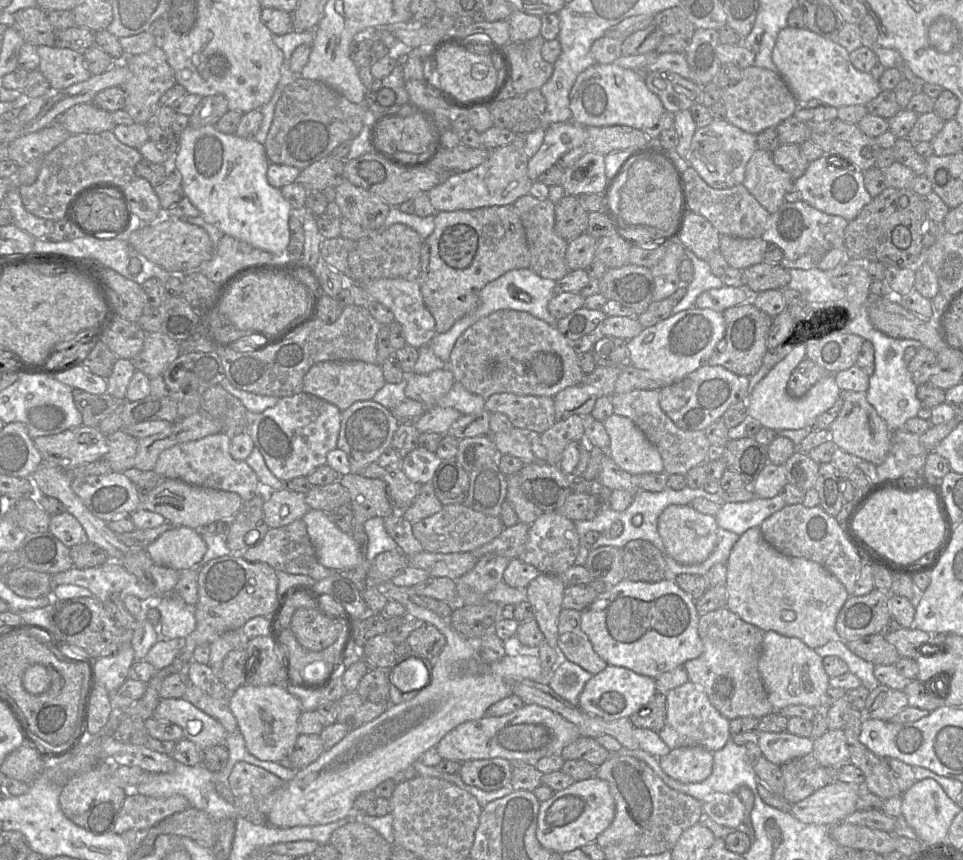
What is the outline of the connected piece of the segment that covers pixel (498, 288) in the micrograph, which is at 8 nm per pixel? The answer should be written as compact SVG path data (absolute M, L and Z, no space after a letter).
M530 268L508 271L499 278L489 282L479 293L477 307L458 320L447 332L436 334L430 341L429 346L434 354L446 364L447 368L451 351L457 339L464 333L464 331L480 319L499 310L528 312L534 317L556 327L558 320L548 311L548 304L554 296L555 285L556 281L542 278Z

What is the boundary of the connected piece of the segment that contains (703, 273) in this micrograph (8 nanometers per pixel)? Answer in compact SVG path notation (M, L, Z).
M687 249L686 254L693 264L694 277L692 282L689 284L684 297L674 306L673 314L696 308L695 302L701 293L724 286L721 279L711 272L706 260L698 258L693 252Z

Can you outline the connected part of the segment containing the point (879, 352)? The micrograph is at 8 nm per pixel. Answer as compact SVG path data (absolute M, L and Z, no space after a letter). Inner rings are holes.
M867 304L854 309L849 321L844 322L845 327L841 332L855 334L869 341L874 348L874 372L869 377L869 387L865 396L877 414L885 421L890 431L903 429L906 421L917 414L922 404L917 398L917 385L913 382L907 365L903 360L903 354L907 347L920 348L922 344L913 339L895 339L888 337L875 329L870 322Z

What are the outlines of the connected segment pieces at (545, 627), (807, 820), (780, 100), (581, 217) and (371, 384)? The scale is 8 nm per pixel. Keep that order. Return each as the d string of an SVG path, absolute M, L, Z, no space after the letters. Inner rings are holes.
M541 573L526 588L527 601L534 609L534 620L544 634L545 642L555 650L566 587L562 576Z
M834 781L792 805L790 813L805 824L833 826L857 810L863 785Z
M758 66L743 69L738 83L722 88L721 100L725 105L726 120L754 135L767 128L776 128L781 122L792 117L798 103L779 72Z
M566 194L555 204L555 231L567 242L587 231L588 220L589 212L584 209L577 196Z
M326 361L314 364L303 380L303 392L317 396L333 405L341 412L355 402L372 400L386 383L380 365L361 361Z

